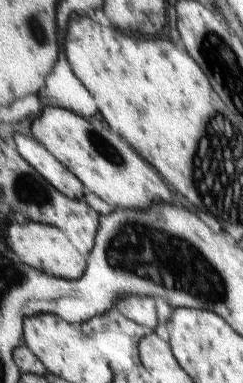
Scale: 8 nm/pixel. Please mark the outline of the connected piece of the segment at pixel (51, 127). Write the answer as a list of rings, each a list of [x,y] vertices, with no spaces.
[[[47,106],[32,127],[32,135],[42,142],[60,161],[69,167],[84,183],[88,191],[96,193],[101,199],[114,206],[115,209],[130,208],[143,210],[154,205],[156,201],[172,201],[170,189],[162,187],[160,175],[152,169],[146,159],[130,149],[120,135],[114,133],[110,123],[104,117],[89,117],[60,106]]]

